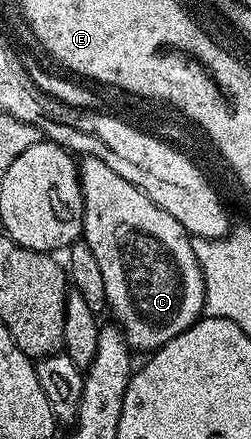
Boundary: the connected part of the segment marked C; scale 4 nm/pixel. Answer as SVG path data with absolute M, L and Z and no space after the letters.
M83 157L78 167L78 177L82 184L84 204L82 238L88 248L92 248L92 256L96 256L100 264L109 313L114 313L113 321L135 351L156 351L177 334L183 334L204 314L204 276L190 243L191 235L187 234L176 216L168 216L168 212L164 212L164 208L157 206L140 188L116 176L116 172L112 172L104 160Z

